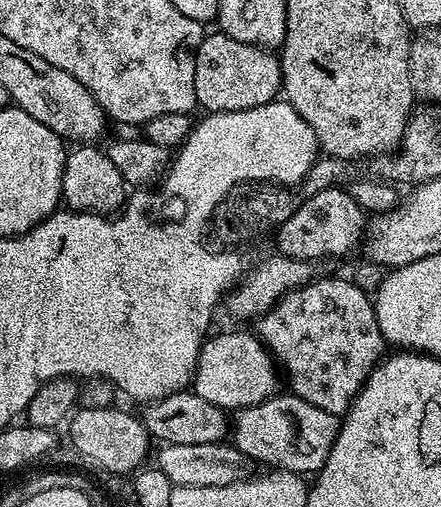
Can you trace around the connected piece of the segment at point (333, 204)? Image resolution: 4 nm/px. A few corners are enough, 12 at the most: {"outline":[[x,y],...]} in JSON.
{"outline":[[336,185],[274,232],[278,254],[320,261],[365,239],[365,212]]}

